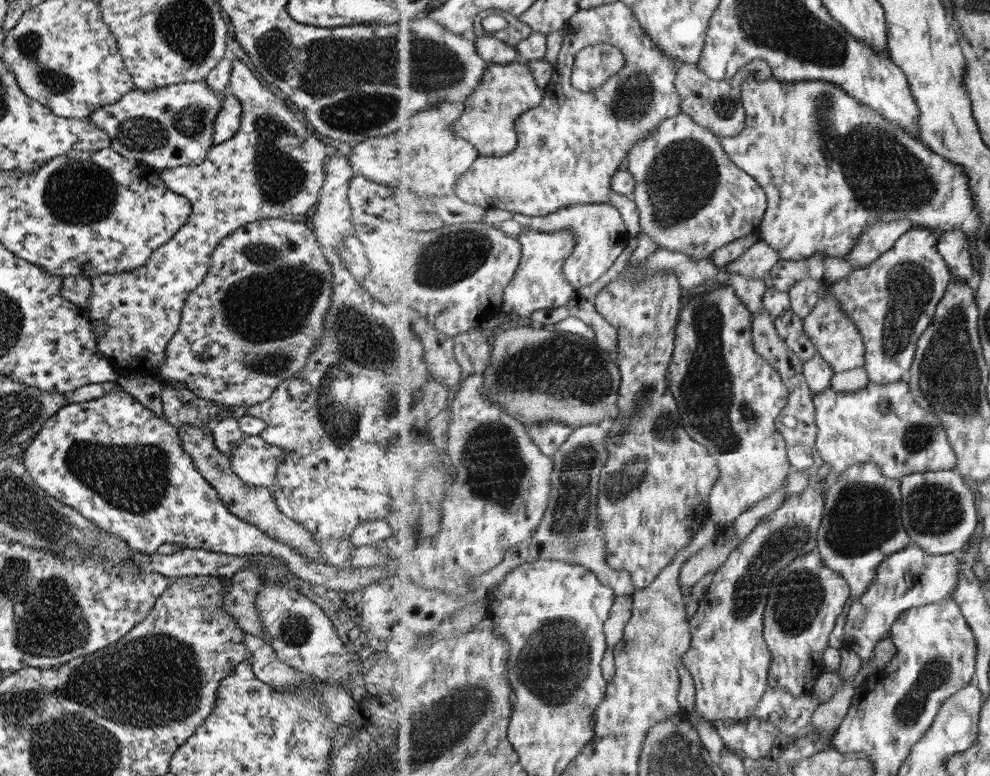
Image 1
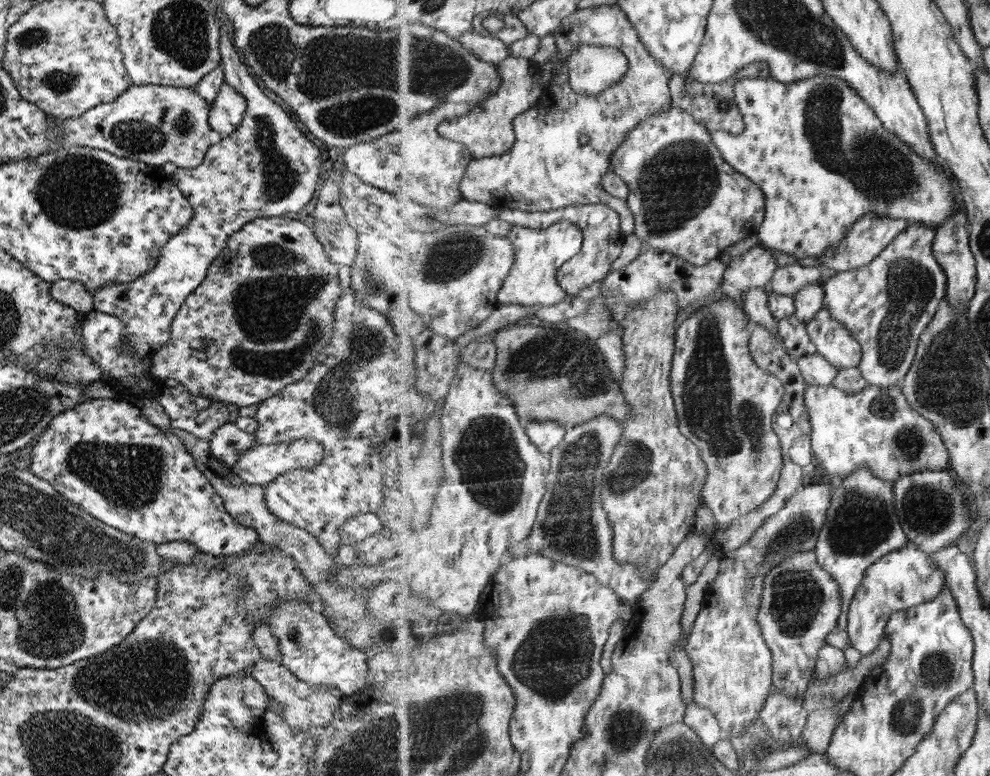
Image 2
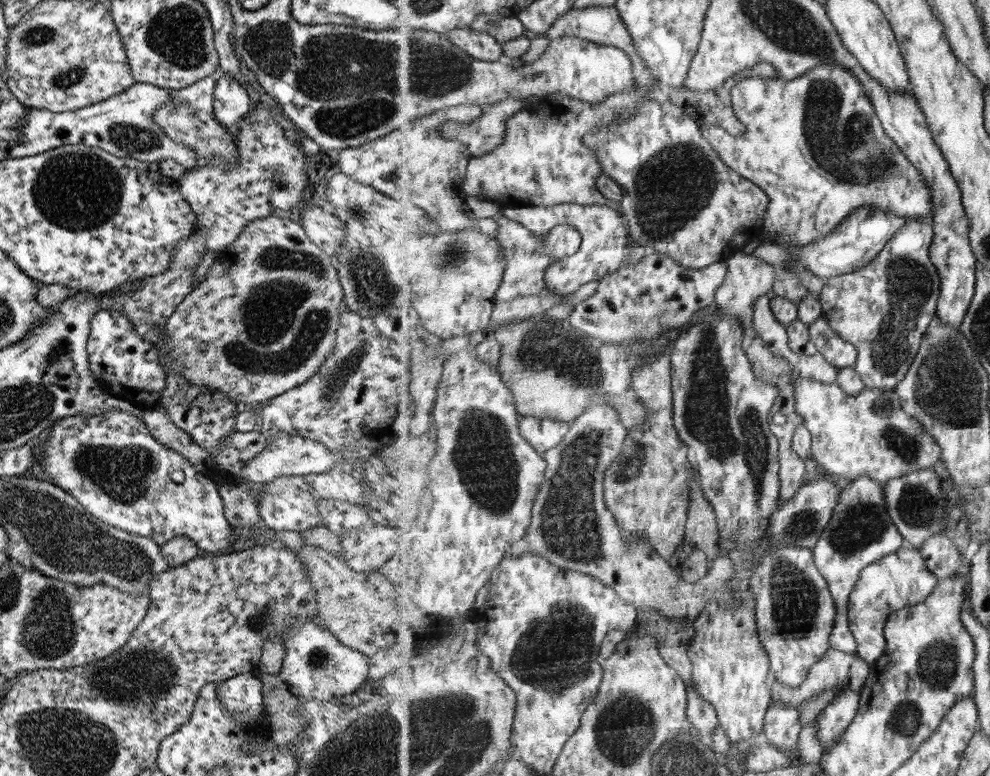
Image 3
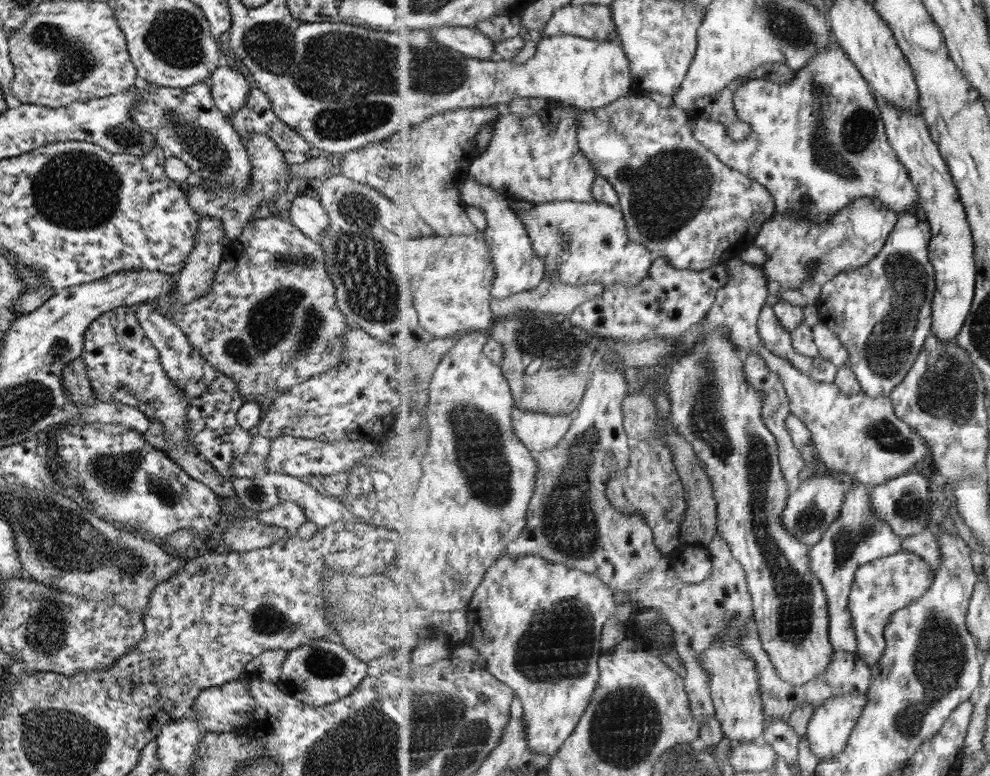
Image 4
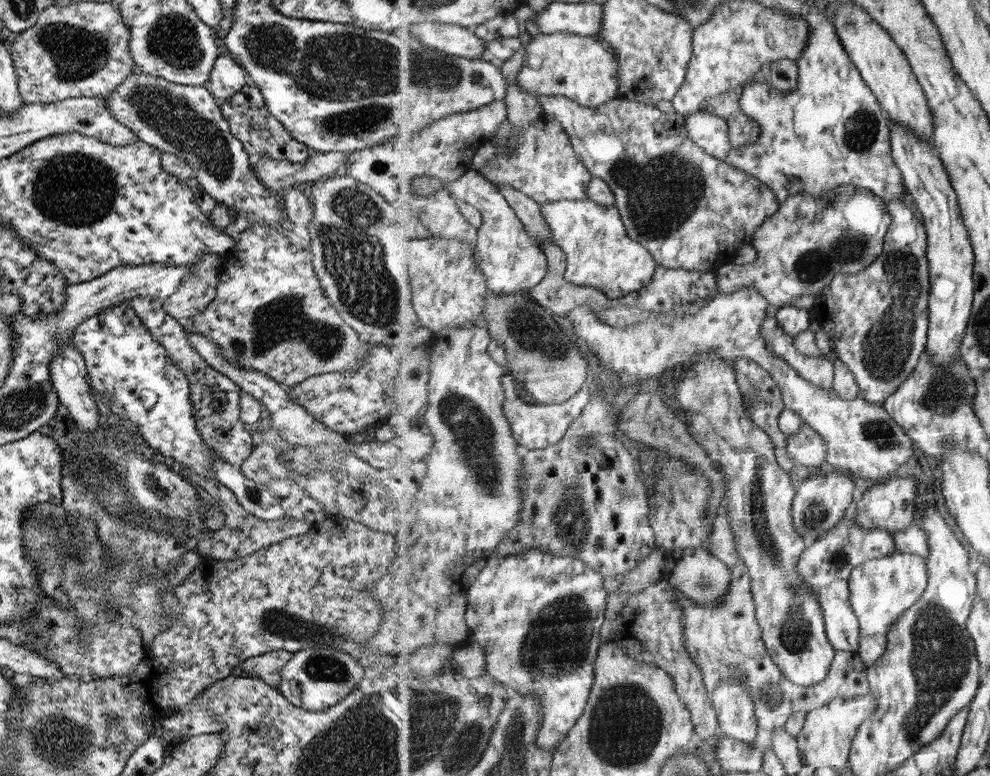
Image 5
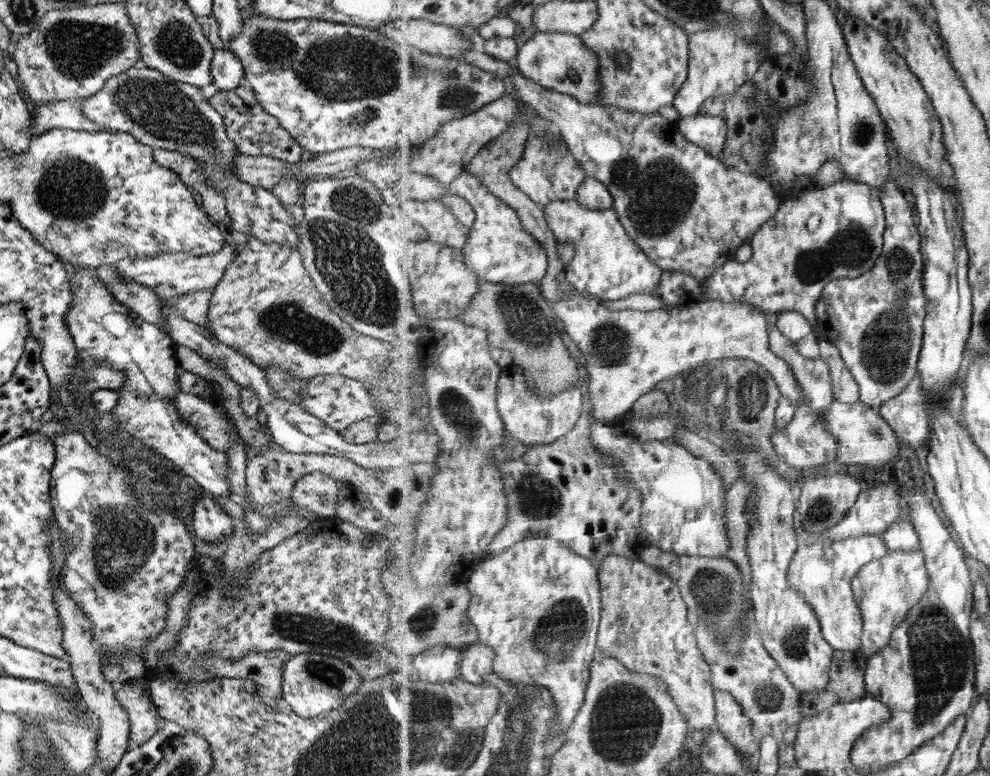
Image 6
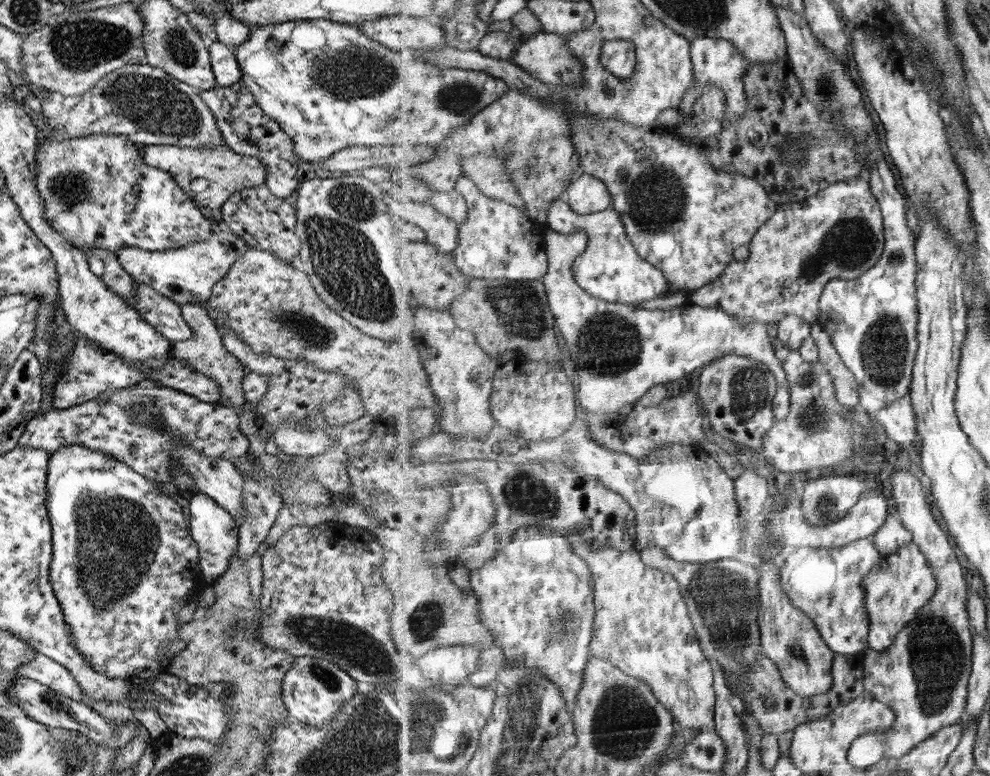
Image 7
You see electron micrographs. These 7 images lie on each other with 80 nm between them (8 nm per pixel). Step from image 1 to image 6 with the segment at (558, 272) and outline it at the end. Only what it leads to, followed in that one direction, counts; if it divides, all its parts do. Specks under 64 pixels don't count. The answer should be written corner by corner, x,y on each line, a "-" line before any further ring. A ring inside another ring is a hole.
485,196
472,205
477,218
462,248
467,268
487,282
510,285
540,283
548,271
547,251
537,237
525,230
518,211
499,197

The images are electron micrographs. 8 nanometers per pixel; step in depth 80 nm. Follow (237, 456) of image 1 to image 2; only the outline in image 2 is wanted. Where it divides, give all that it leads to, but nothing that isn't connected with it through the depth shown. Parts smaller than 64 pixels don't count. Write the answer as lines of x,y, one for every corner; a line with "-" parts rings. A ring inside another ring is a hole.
295,439
295,442
287,444
255,444
255,447
241,451
239,461
235,465
233,472
243,483
249,485
267,486
269,482
293,469
311,469
321,463
323,450
317,442
311,439

